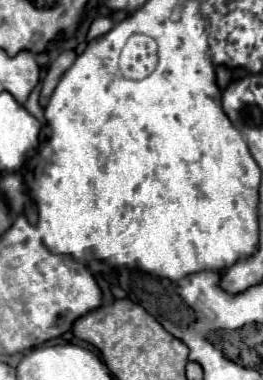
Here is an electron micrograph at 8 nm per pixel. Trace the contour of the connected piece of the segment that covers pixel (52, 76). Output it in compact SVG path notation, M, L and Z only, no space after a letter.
M62 51L62 53L50 63L50 67L48 67L48 71L46 71L46 77L44 77L44 81L42 81L40 107L46 107L46 103L48 103L50 95L52 95L52 91L56 89L60 77L62 77L64 71L74 63L74 59L76 59L76 53L74 53L74 51Z

